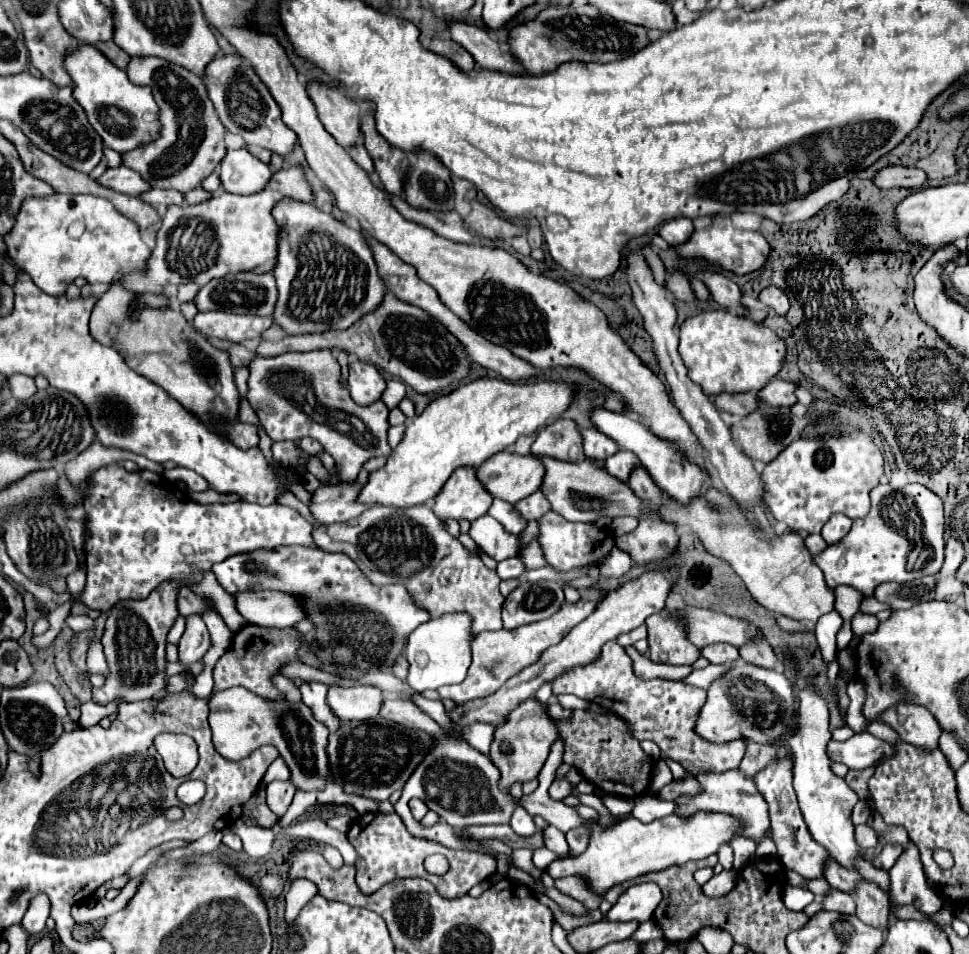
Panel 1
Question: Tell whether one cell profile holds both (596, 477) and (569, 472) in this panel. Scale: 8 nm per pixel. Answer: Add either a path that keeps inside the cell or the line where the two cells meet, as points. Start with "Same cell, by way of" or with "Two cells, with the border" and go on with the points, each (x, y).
Same cell, by way of (583, 476)

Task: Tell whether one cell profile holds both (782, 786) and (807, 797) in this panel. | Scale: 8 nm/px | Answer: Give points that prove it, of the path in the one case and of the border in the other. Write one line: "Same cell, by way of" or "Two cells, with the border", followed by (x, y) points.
Two cells, with the border (790, 754), (793, 758), (793, 788), (797, 795), (801, 814), (804, 816), (804, 821), (814, 841), (825, 847), (825, 849)

